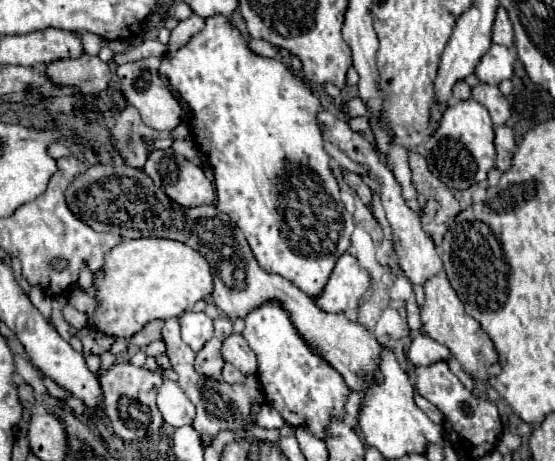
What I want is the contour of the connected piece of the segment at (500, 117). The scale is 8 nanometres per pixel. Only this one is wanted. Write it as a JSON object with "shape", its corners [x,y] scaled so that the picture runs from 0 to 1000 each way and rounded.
{"shape":[[[881,182],[856,187],[852,191],[852,217],[867,221],[881,239],[892,273],[906,273],[921,252],[921,230],[917,230],[914,213],[899,200],[895,187],[881,187]]]}

